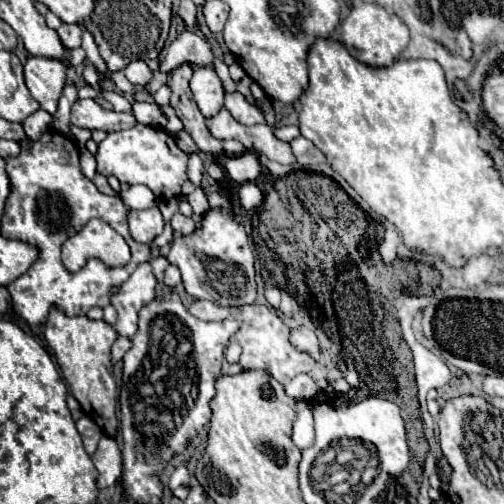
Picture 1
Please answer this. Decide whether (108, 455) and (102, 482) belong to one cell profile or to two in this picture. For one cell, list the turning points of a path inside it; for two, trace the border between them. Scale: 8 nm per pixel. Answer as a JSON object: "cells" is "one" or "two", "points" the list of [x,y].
{"cells":"one","points":[[107,475]]}

